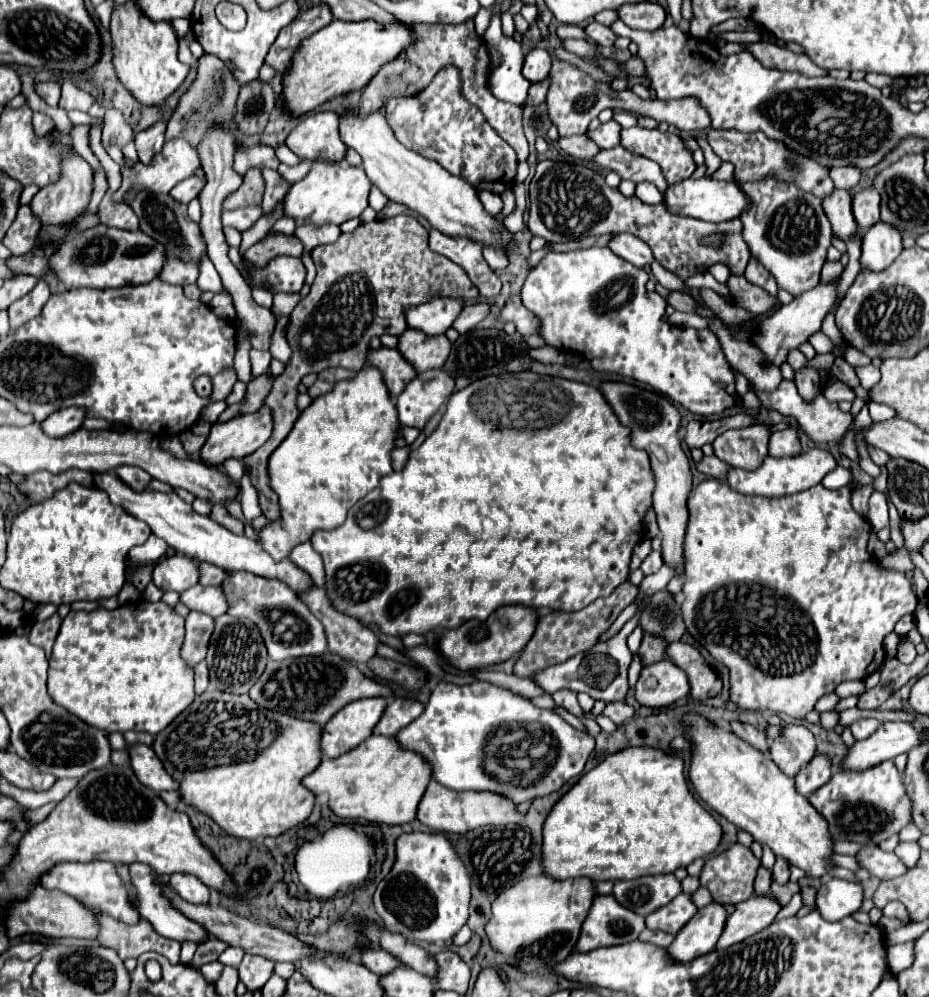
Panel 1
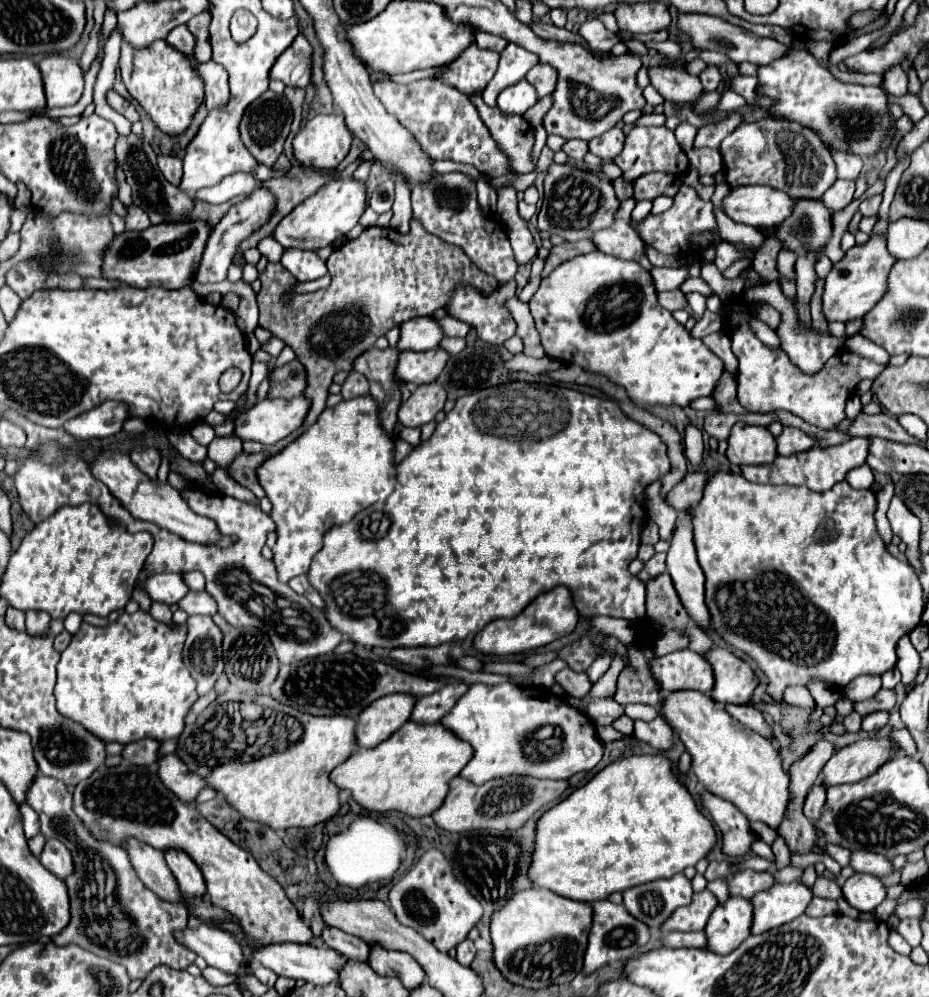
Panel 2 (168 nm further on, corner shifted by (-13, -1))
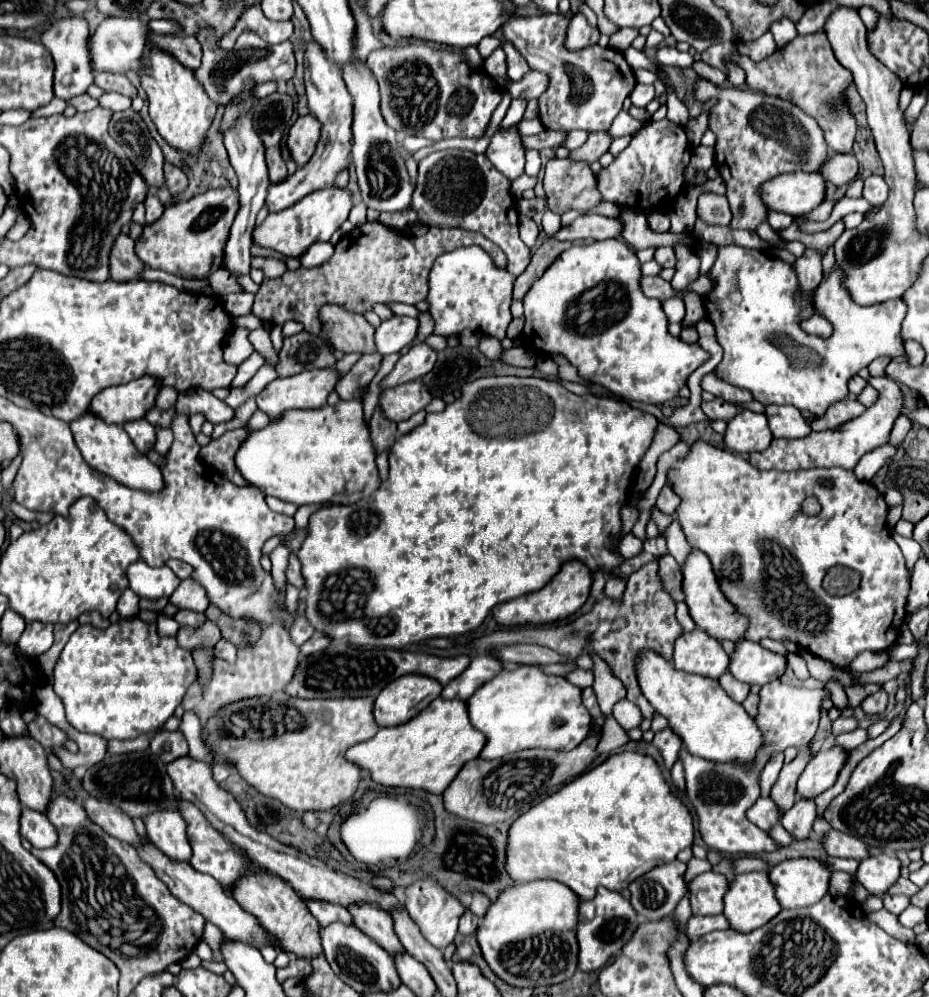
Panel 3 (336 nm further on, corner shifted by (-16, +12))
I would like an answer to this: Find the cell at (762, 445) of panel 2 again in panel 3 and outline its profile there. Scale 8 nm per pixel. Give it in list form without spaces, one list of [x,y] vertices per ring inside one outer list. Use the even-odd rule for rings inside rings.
[[[742,411],[740,415],[732,417],[728,421],[724,443],[734,453],[752,453],[752,451],[764,451],[772,441],[772,433],[768,427],[768,421],[762,413]]]

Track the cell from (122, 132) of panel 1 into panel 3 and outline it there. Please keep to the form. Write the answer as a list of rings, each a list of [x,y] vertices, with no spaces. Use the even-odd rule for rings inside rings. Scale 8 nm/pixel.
[[[100,73],[96,75],[94,83],[102,89],[102,91],[118,91],[122,95],[128,97],[136,97],[136,87],[128,81],[128,77],[124,75],[108,75],[108,73]]]

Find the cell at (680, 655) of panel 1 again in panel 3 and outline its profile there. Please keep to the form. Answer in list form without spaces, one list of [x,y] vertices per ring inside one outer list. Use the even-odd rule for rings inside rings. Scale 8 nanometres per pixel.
[[[742,639],[740,643],[736,643],[728,671],[732,671],[732,675],[736,675],[736,679],[744,683],[762,687],[764,683],[770,683],[784,675],[786,657],[768,651],[758,643]]]

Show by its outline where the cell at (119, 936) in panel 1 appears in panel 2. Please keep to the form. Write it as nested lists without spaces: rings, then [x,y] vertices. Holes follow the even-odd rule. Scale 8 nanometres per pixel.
[[[37,774],[25,792],[27,804],[39,814],[41,834],[29,839],[28,846],[34,856],[39,856],[45,845],[45,838],[61,840],[75,860],[75,872],[67,880],[71,898],[71,922],[65,932],[51,938],[55,944],[77,944],[97,956],[105,956],[127,968],[131,980],[145,978],[157,964],[169,964],[171,968],[185,970],[197,958],[185,946],[173,938],[173,928],[187,924],[185,908],[169,904],[155,896],[137,878],[135,868],[127,852],[109,842],[97,842],[77,820],[71,808],[71,794],[63,780]]]

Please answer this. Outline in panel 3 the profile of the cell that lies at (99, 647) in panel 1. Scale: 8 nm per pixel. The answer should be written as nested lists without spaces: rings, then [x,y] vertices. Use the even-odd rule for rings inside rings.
[[[136,617],[136,619],[122,619],[122,621],[114,623],[114,625],[110,625],[106,631],[100,631],[100,629],[96,629],[96,627],[92,627],[92,625],[82,625],[82,627],[70,637],[70,641],[66,643],[66,647],[62,649],[62,653],[60,653],[58,661],[56,661],[54,677],[52,677],[52,679],[54,679],[54,693],[62,699],[64,709],[66,709],[68,723],[70,723],[72,727],[76,727],[78,731],[84,731],[84,733],[100,735],[102,739],[120,739],[120,741],[126,741],[126,739],[136,739],[136,737],[140,737],[140,735],[144,735],[144,733],[154,733],[158,727],[162,727],[162,725],[168,721],[168,717],[172,717],[174,709],[180,705],[180,699],[184,697],[186,689],[194,683],[196,675],[198,675],[198,669],[196,669],[196,665],[194,665],[192,655],[190,655],[186,649],[178,647],[176,639],[172,639],[172,637],[160,637],[158,631],[156,631],[156,625],[148,625],[148,623],[144,623],[142,619]]]

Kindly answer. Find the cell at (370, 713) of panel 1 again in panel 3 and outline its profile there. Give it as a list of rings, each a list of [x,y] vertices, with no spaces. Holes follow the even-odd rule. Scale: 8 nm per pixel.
[[[402,675],[376,697],[374,717],[380,727],[402,725],[416,717],[442,691],[442,685],[424,675]]]

